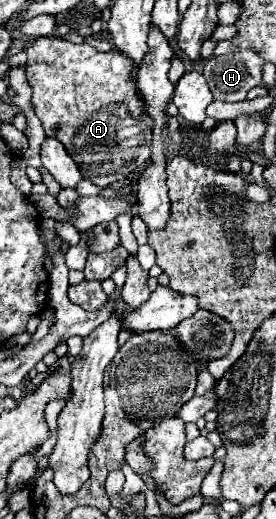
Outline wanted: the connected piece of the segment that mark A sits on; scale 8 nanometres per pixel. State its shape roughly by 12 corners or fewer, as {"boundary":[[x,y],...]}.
{"boundary":[[38,37],[46,135],[108,187],[150,161],[154,121],[118,49]]}

